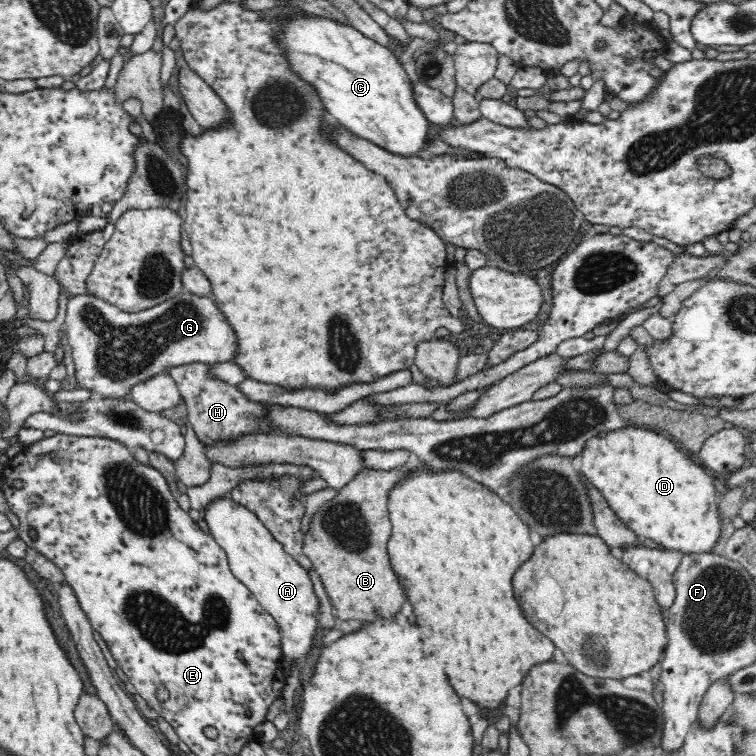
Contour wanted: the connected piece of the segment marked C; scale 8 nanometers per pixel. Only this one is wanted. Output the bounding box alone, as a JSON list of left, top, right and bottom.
[281,16,430,156]

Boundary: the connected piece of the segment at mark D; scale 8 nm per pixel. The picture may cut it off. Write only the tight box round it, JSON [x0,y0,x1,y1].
[577,426,722,555]

